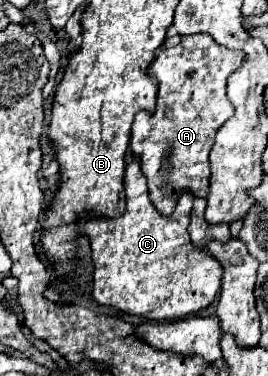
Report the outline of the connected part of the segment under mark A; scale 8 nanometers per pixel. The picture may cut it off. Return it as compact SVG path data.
M183 35L181 43L177 47L161 47L149 65L149 75L159 81L157 91L157 105L155 111L139 111L133 121L131 129L131 151L141 157L141 171L147 177L151 201L163 215L171 215L179 191L191 191L193 195L207 197L209 191L209 151L213 147L213 139L217 129L233 115L231 103L225 95L227 77L237 71L245 61L243 51L231 51L227 47L221 47L211 39L211 35Z

